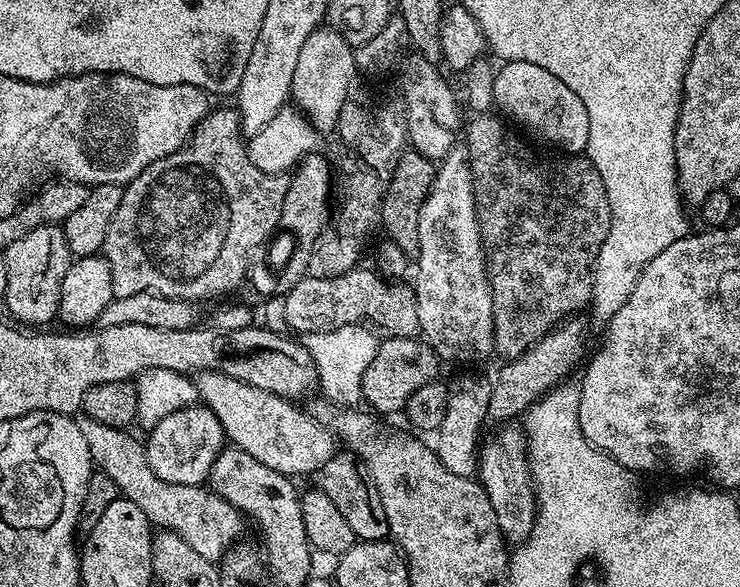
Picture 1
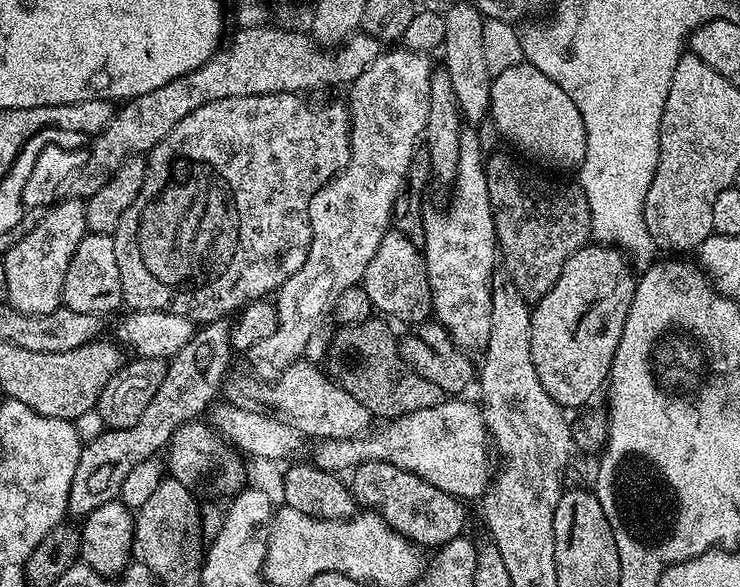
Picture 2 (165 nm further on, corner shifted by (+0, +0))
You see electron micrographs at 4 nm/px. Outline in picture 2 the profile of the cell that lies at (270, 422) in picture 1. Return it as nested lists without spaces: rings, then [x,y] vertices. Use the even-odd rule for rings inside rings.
[[[446,398],[438,406],[430,406],[430,410],[414,410],[405,416],[397,416],[391,422],[385,423],[388,424],[385,428],[377,427],[365,435],[355,436],[353,440],[321,440],[310,456],[311,463],[327,472],[340,474],[343,473],[343,468],[351,470],[367,460],[390,462],[402,470],[410,470],[410,474],[418,474],[418,478],[430,482],[430,486],[438,486],[438,490],[446,490],[446,494],[458,496],[465,502],[479,501],[488,491],[488,485],[492,483],[494,475],[490,437],[488,427],[484,424],[481,405],[460,399],[464,398]]]

